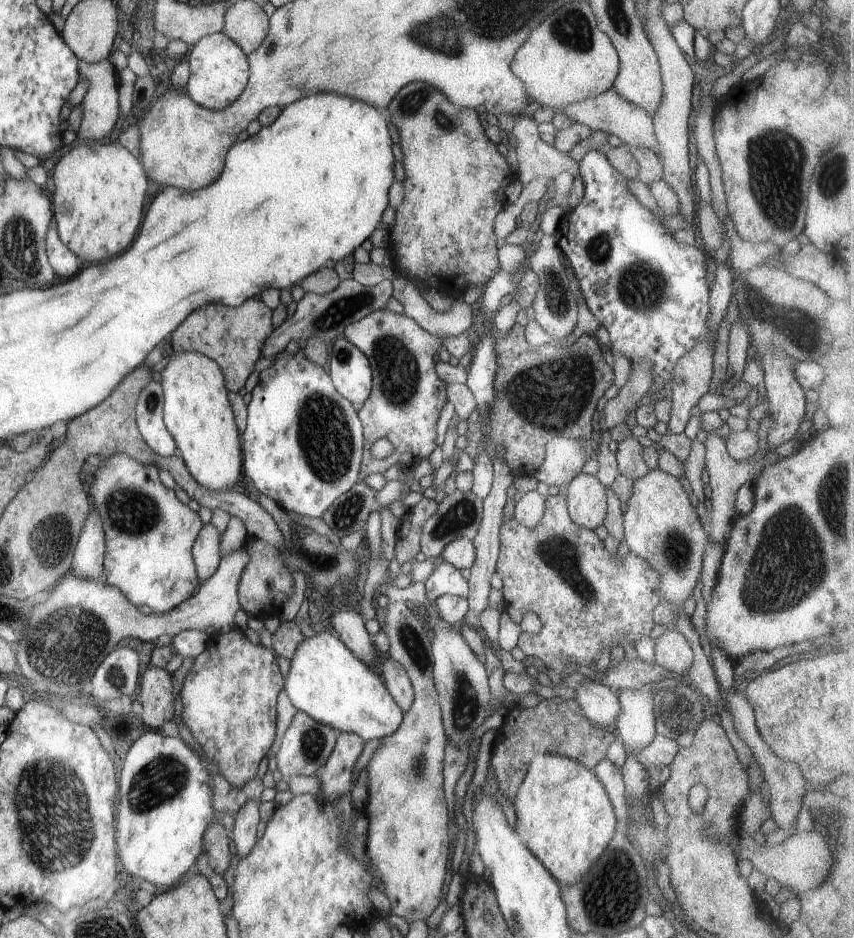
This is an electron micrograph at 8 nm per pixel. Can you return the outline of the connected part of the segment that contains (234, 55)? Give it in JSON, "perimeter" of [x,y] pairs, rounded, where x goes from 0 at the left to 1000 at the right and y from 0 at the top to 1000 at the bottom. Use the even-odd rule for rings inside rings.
{"perimeter":[[[261,33],[237,38],[222,50],[217,60],[221,71],[219,90],[220,103],[234,114],[258,118],[272,110],[286,96],[290,87],[288,58]]]}

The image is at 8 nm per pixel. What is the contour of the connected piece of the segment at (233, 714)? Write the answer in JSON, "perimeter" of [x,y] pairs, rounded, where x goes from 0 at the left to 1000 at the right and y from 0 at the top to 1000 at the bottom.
{"perimeter":[[[282,671],[267,675],[249,675],[240,691],[230,699],[211,733],[212,770],[228,785],[238,802],[254,816],[260,828],[272,839],[285,840],[300,827],[303,810],[320,791],[322,783],[322,744],[333,733],[333,722],[324,711],[323,701],[308,688],[295,686]]]}

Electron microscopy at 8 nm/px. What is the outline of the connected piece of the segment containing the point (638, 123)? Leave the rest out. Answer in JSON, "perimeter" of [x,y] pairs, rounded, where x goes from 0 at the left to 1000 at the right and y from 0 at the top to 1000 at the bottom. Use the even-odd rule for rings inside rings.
{"perimeter":[[[718,92],[694,104],[686,104],[660,113],[658,117],[671,131],[687,134],[693,140],[708,140],[719,143],[734,157],[753,157],[768,162],[770,154],[766,144],[763,125],[751,114],[733,108],[721,99]]]}

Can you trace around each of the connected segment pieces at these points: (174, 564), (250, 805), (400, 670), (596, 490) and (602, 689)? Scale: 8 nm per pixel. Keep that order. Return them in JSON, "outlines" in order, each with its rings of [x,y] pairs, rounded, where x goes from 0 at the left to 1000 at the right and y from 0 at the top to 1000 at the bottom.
{"outlines":[[[[146,483],[123,485],[111,500],[109,514],[100,519],[107,539],[115,544],[122,569],[119,618],[137,626],[158,646],[174,646],[177,652],[189,655],[220,639],[235,619],[230,613],[225,582],[237,562],[228,545],[213,537],[203,521],[196,521],[184,509],[181,496],[165,495]]],[[[290,853],[283,857],[274,868],[274,880],[269,888],[270,908],[278,909],[281,915],[287,913],[296,899],[299,892],[299,881],[301,881],[301,859],[303,855]]],[[[458,701],[448,706],[447,712],[448,719],[445,723],[451,728],[456,740],[472,759],[479,757],[485,740],[474,713]]],[[[678,504],[664,516],[663,541],[669,554],[694,566],[710,547],[708,519],[697,506]]],[[[687,727],[671,735],[672,744],[680,754],[681,760],[700,773],[718,775],[722,762],[726,760],[724,742],[711,733],[711,730]]]]}

